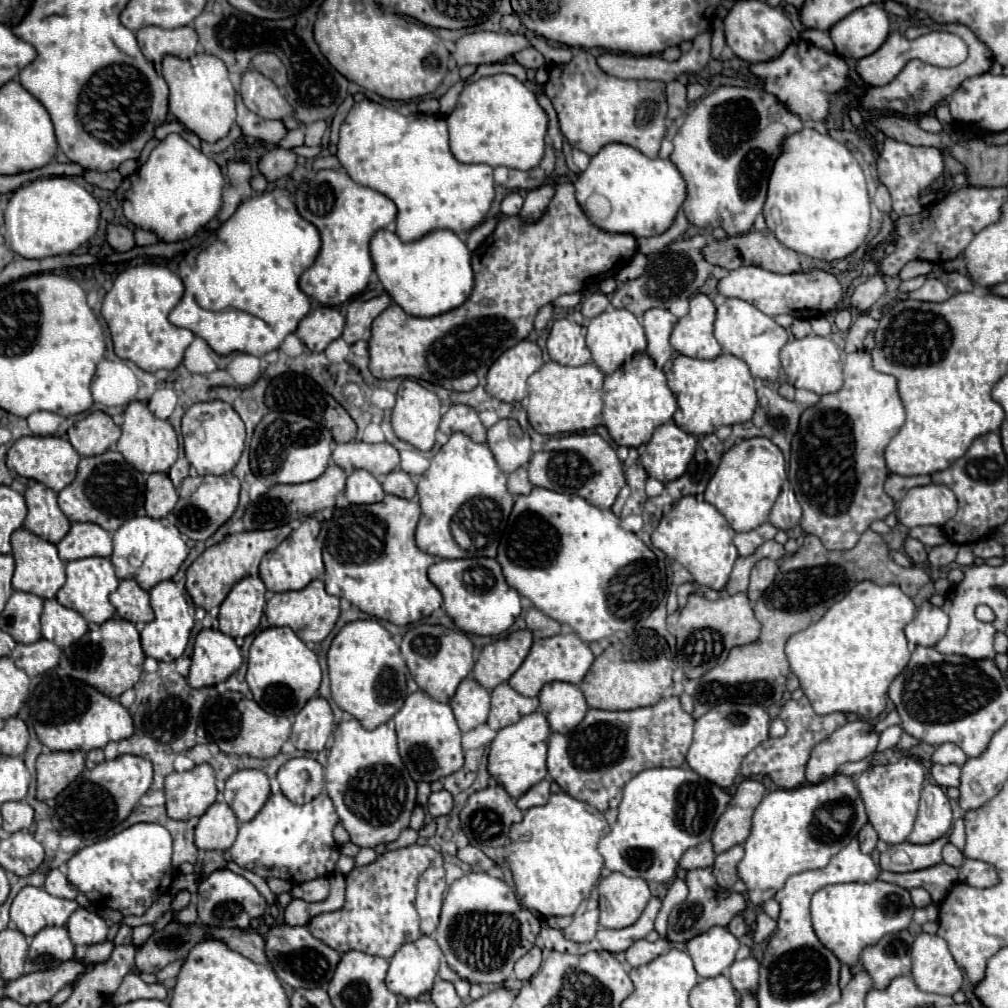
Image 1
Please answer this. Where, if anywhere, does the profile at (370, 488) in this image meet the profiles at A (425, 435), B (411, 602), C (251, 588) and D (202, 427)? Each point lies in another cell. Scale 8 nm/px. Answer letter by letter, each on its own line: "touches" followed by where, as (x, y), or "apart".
A: apart
B: touches (367, 503)
C: apart
D: apart

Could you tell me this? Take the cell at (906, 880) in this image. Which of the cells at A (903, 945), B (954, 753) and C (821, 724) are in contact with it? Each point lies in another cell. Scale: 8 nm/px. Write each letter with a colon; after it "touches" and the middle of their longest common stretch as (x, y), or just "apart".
A: apart
B: apart
C: apart

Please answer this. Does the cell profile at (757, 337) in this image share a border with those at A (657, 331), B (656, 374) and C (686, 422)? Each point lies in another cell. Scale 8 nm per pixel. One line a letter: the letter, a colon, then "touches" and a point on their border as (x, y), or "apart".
A: apart
B: apart
C: touches (746, 365)

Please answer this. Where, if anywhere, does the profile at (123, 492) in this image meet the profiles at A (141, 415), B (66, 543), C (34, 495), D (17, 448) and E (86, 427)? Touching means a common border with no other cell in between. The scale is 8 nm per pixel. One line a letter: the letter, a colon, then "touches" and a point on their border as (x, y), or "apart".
A: touches (128, 462)
B: touches (95, 523)
C: touches (62, 510)
D: touches (74, 477)
E: touches (97, 454)

